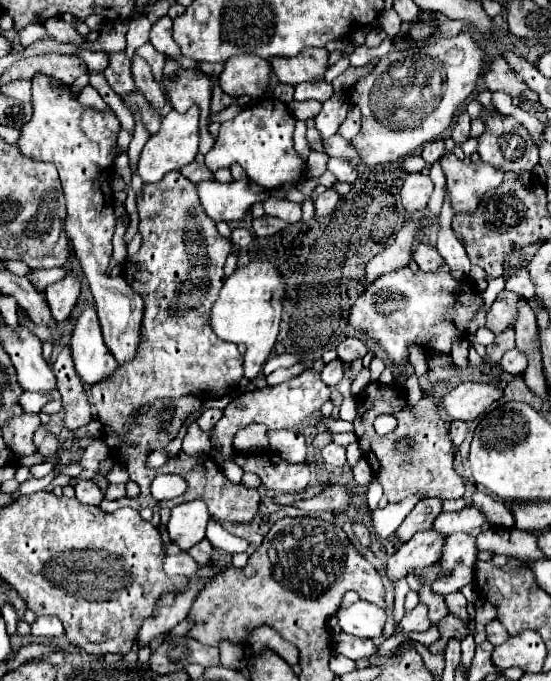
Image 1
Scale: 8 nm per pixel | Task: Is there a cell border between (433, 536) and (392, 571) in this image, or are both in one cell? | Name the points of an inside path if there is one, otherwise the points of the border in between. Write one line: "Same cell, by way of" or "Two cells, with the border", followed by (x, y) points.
Same cell, by way of (410, 547)

